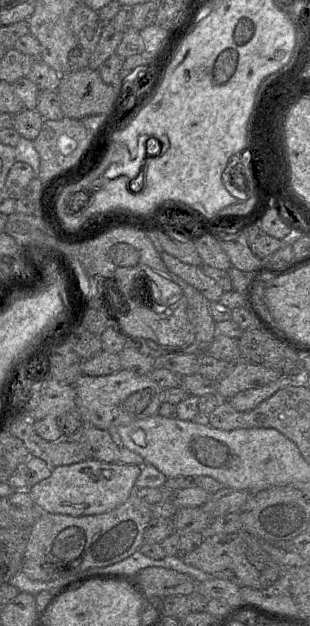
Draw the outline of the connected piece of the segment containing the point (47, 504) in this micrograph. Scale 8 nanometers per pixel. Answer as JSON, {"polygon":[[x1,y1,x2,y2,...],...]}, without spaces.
{"polygon":[[94,458,52,468,51,475,32,486,31,498,43,513,92,516,109,512,123,504,134,492,142,466,103,462]]}

